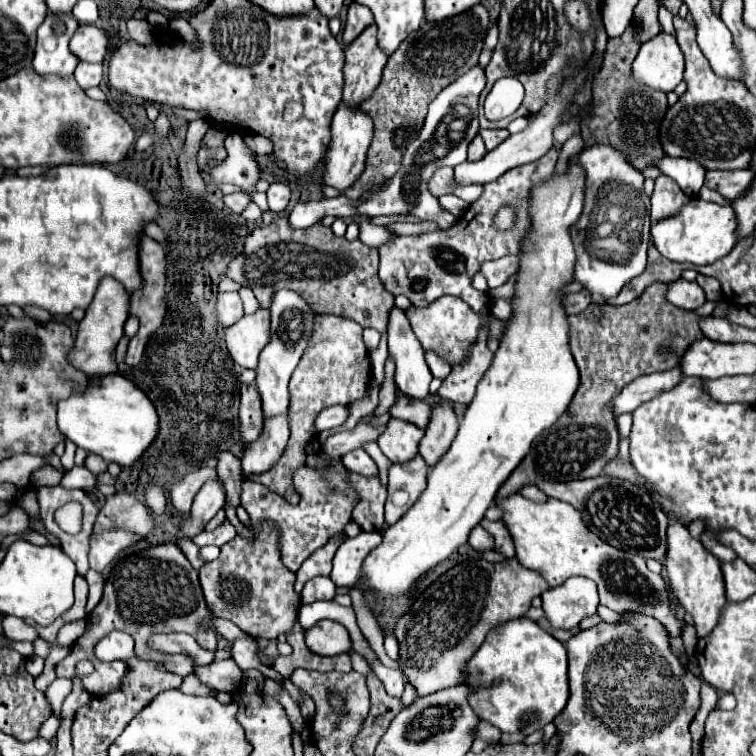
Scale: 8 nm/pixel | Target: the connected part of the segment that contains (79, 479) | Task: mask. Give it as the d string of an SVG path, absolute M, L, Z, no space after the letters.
M73 467L63 475L59 485L63 485L65 489L93 489L97 485L97 479L87 471L87 467Z

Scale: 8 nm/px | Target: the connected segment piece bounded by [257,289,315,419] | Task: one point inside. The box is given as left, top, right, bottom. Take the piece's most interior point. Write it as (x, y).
(291, 319)

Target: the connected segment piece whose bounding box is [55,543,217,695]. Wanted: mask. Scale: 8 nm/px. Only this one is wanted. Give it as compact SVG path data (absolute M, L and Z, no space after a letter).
M163 543L163 545L153 545L143 549L137 555L131 555L123 561L119 561L113 567L113 573L105 581L105 593L101 603L95 607L91 613L91 621L87 617L87 633L77 639L73 645L73 653L67 655L63 661L57 663L55 673L57 677L73 677L75 663L81 659L93 659L95 663L95 673L83 679L85 689L91 695L105 695L115 689L119 689L121 677L127 673L127 665L123 661L111 661L103 663L95 657L93 649L111 631L123 631L129 633L135 639L135 653L141 659L153 659L153 661L163 661L167 663L165 667L171 673L177 673L181 677L187 677L193 673L193 659L185 655L161 655L157 651L151 651L147 647L147 639L153 633L175 633L175 631L185 631L195 637L195 641L203 649L217 649L217 637L215 631L205 625L201 627L201 621L211 617L203 591L197 579L197 571L191 567L191 563L185 559L181 549L175 543Z

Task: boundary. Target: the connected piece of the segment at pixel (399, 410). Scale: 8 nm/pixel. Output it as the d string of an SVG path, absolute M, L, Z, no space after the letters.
M401 397L395 401L395 405L389 409L389 413L391 413L391 417L409 421L409 423L425 429L427 421L431 419L431 417L427 417L427 409L431 409L431 407L423 401L411 401L407 397Z

